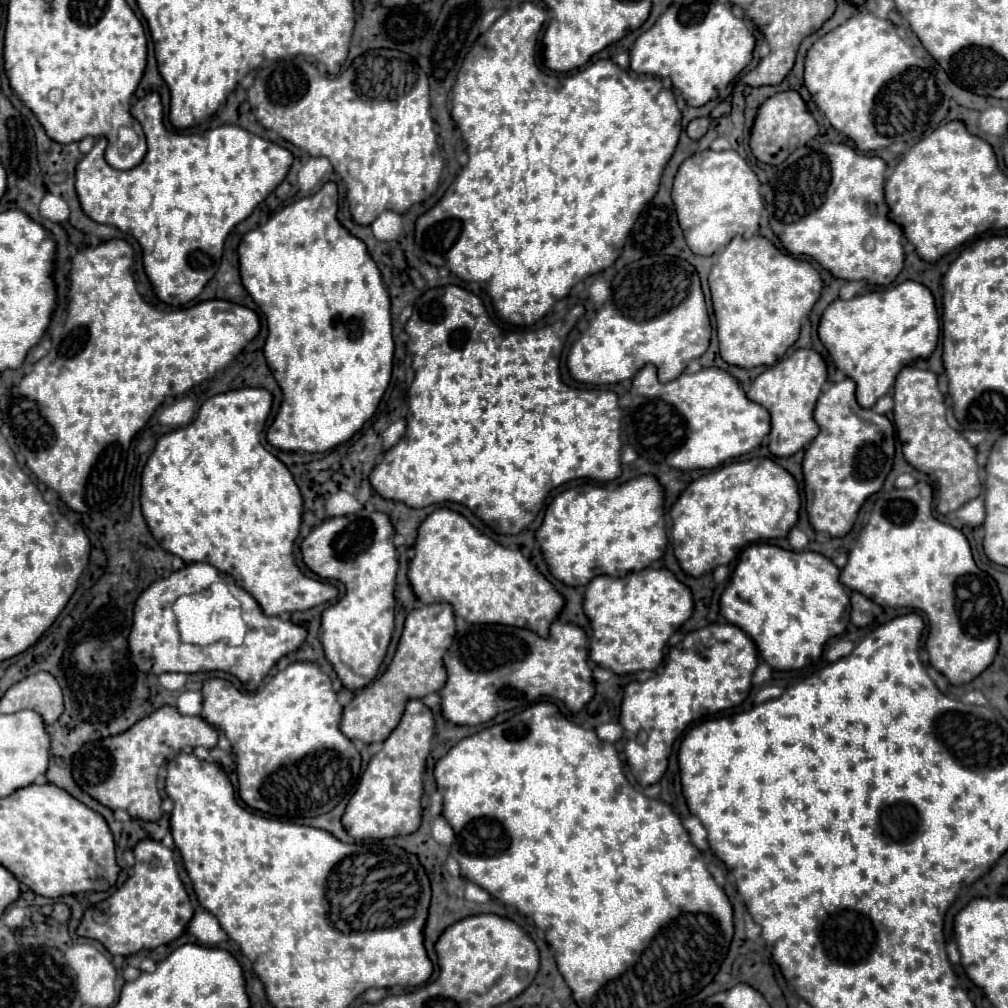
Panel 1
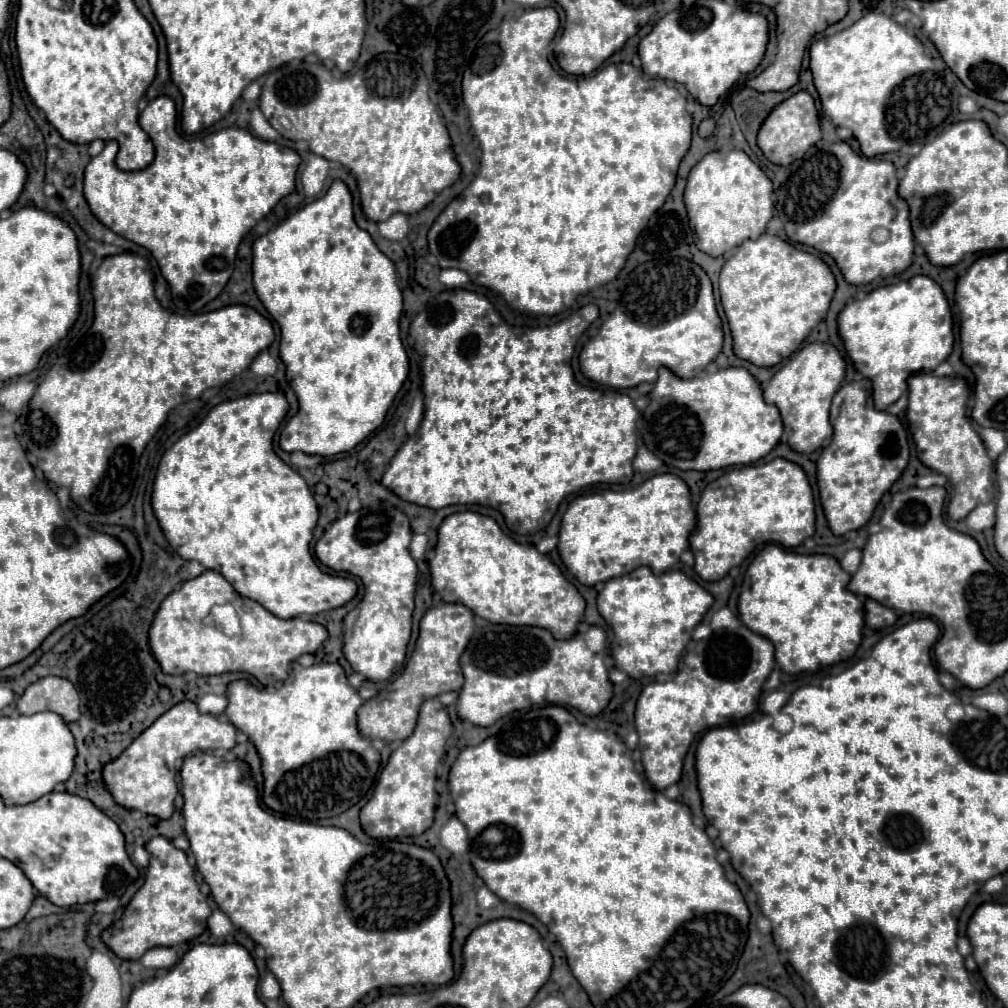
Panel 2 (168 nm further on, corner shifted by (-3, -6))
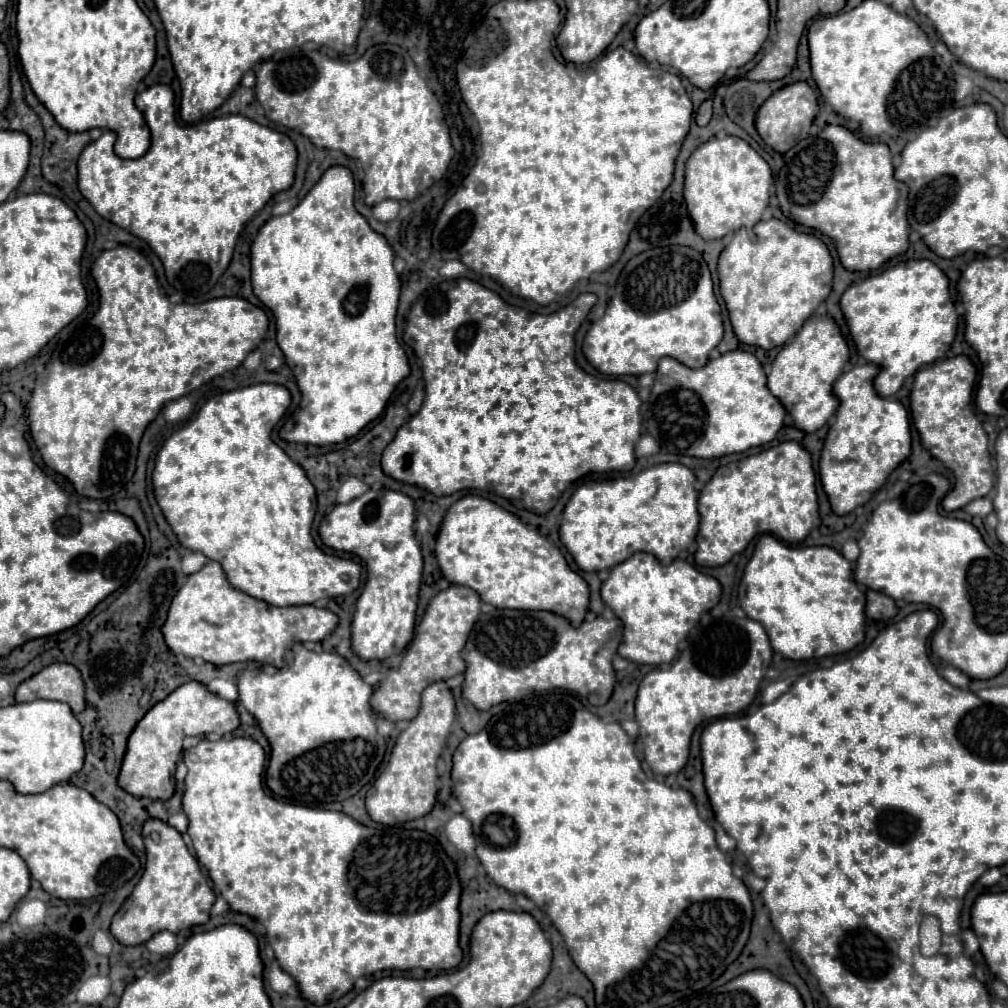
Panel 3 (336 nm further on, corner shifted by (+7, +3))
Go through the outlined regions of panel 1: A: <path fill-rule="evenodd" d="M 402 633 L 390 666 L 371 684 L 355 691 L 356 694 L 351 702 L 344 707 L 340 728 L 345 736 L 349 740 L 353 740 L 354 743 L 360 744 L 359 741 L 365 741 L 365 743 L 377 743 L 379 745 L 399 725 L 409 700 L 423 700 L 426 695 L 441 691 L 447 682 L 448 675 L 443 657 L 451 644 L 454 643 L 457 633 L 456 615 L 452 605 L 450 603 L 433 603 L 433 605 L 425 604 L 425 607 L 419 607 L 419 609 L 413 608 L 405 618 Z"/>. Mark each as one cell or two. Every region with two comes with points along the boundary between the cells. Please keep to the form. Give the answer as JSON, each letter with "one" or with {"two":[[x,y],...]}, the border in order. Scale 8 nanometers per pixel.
{"A":"one"}

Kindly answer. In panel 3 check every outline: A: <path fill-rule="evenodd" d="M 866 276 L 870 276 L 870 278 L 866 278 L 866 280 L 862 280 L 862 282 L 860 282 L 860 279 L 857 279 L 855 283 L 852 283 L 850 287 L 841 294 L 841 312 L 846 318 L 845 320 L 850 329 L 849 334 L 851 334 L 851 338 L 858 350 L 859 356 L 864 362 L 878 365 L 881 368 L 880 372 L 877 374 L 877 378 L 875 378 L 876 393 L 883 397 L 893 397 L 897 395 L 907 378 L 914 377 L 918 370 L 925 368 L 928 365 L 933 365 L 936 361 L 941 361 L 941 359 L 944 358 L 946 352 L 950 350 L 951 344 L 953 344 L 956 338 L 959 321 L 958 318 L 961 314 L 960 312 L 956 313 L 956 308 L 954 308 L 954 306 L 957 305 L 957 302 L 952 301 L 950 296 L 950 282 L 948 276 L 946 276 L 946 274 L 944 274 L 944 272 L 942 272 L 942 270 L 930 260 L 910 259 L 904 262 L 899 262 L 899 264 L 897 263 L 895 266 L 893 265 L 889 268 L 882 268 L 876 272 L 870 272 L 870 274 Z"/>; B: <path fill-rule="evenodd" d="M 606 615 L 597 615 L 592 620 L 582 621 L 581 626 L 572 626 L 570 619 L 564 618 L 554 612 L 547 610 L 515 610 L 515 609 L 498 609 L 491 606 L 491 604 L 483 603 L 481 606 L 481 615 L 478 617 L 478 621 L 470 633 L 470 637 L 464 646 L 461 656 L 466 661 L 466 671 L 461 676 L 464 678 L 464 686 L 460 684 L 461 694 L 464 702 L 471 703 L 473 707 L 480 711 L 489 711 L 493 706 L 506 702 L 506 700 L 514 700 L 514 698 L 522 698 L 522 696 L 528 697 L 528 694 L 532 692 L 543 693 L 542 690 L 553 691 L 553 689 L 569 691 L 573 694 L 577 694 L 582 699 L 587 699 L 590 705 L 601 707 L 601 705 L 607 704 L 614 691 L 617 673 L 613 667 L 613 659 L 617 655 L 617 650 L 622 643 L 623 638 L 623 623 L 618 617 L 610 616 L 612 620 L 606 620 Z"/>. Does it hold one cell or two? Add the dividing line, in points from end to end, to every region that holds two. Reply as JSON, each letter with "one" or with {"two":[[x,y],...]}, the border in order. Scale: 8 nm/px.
{"A":"one","B":"one"}

